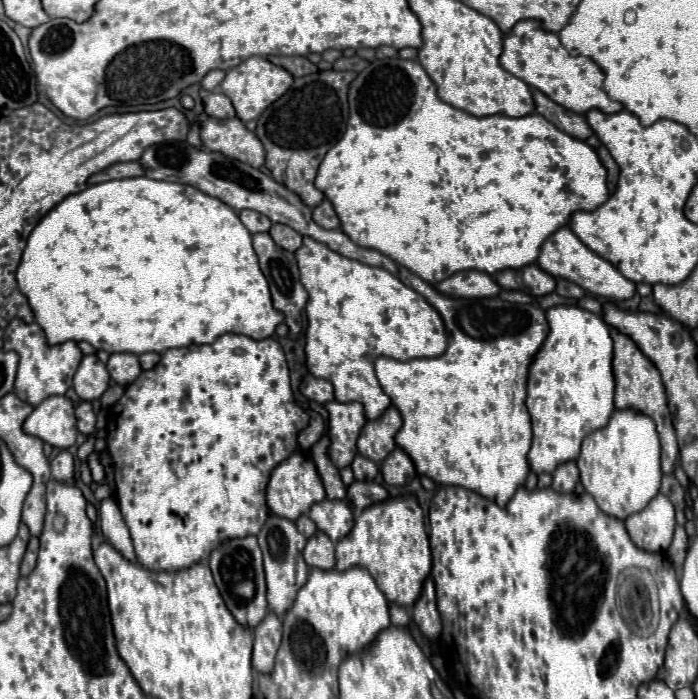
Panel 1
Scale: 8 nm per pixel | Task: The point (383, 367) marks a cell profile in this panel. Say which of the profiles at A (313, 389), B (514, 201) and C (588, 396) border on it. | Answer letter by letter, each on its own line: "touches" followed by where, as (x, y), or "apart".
A: apart
B: touches (415, 274)
C: touches (526, 390)

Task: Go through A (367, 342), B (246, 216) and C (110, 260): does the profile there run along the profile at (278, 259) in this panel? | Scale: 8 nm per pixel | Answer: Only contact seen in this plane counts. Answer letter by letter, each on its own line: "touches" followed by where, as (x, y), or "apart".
A: touches (303, 288)
B: touches (260, 232)
C: touches (266, 279)

